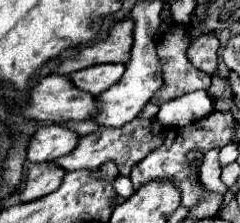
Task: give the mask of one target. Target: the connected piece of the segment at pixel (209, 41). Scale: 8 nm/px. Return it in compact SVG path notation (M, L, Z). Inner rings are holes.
M213 33L199 35L191 39L191 45L187 49L187 59L193 67L205 71L207 75L213 75L219 65L219 39Z

